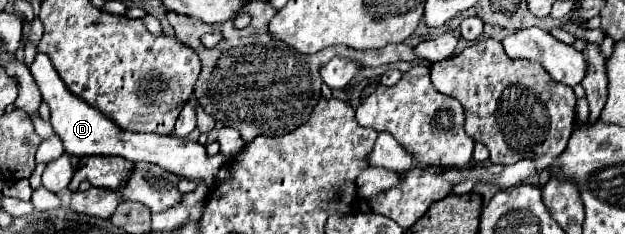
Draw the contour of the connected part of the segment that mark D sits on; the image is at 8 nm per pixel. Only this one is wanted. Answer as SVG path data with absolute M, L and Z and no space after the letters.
M45 53L35 55L33 63L29 65L29 71L31 71L31 75L41 91L43 101L51 109L49 121L53 125L53 131L63 141L65 153L77 155L77 157L83 157L83 155L119 155L119 157L125 157L129 161L149 161L149 163L157 163L165 171L171 171L179 177L203 179L209 187L211 187L211 183L215 183L215 179L223 179L223 175L227 175L227 157L223 157L223 155L207 157L205 147L195 143L195 141L175 139L173 135L163 137L163 135L151 135L151 133L131 133L131 131L123 131L121 127L111 123L111 119L107 119L101 111L97 111L89 103L85 103L83 99L75 97L65 87L65 83L57 75L53 63L49 61L49 57Z

